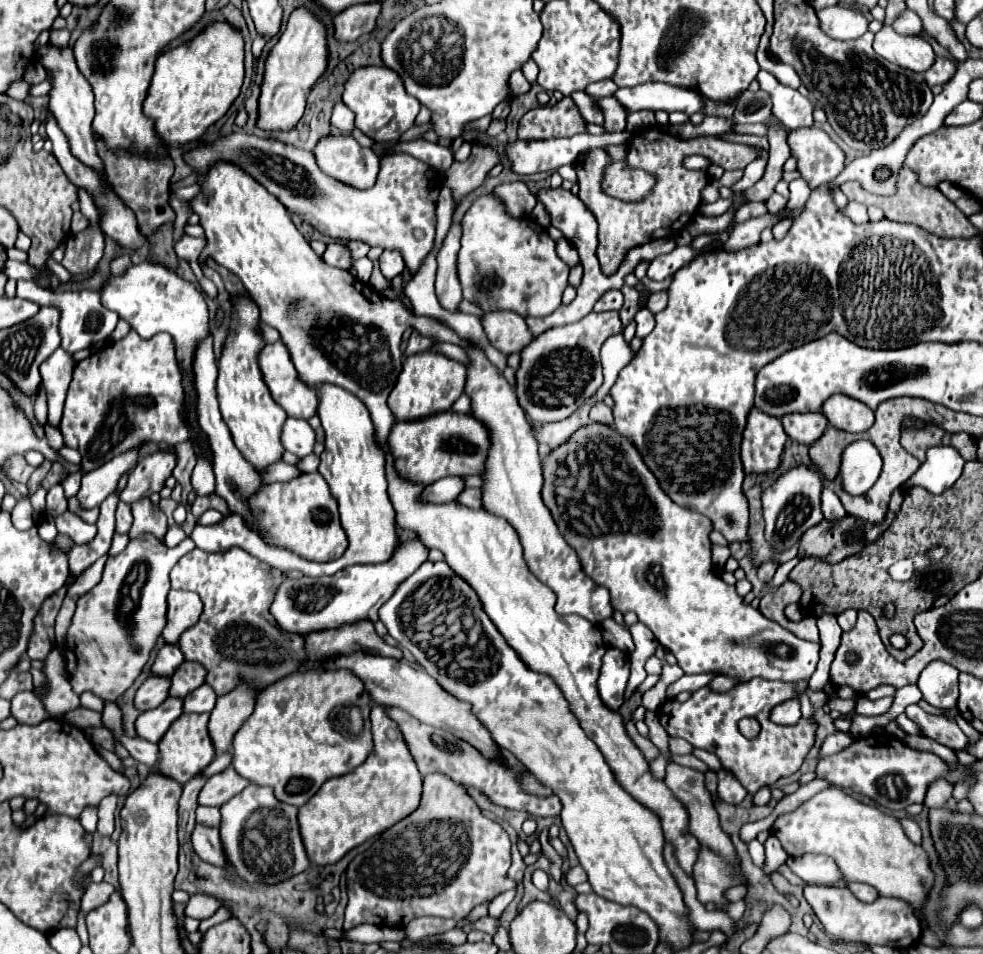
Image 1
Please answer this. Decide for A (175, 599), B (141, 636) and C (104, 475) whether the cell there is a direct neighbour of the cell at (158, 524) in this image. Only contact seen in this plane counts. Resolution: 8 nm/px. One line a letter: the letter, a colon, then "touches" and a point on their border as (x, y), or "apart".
A: apart
B: touches (150, 533)
C: apart

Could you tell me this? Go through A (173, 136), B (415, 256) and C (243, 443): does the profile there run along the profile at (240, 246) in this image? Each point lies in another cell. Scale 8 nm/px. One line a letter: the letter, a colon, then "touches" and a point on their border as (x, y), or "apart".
A: apart
B: touches (251, 178)
C: touches (257, 306)

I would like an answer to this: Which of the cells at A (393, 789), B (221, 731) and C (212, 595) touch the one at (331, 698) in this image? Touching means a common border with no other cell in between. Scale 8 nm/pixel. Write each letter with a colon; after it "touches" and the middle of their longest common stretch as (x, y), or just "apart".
A: touches (339, 775)
B: touches (244, 721)
C: touches (278, 679)

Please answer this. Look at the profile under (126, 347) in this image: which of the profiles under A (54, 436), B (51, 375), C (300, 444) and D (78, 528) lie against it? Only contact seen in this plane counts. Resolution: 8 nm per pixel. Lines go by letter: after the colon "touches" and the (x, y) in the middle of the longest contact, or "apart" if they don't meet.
A: touches (61, 437)
B: touches (65, 395)
C: apart
D: apart

